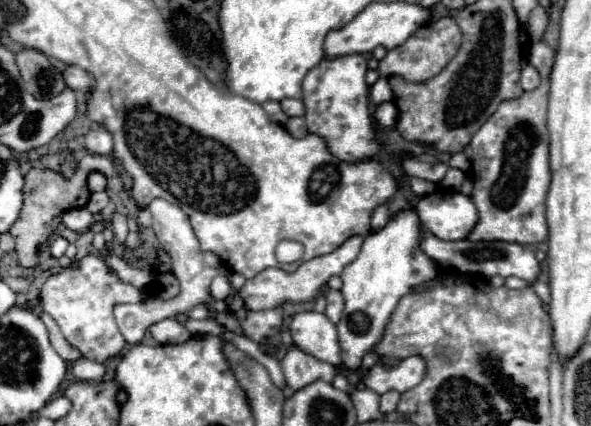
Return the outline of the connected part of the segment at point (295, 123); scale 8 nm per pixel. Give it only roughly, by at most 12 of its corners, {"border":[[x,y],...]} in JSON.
{"border":[[290,117],[284,127],[292,137],[308,135],[304,117]]}

